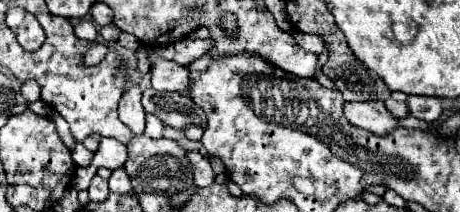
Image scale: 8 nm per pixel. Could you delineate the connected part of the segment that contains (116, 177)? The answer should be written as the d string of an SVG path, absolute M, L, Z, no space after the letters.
M124 168L114 170L114 172L112 172L112 176L110 176L110 180L108 180L108 184L110 184L110 192L116 192L116 194L132 192L130 178L128 178L128 174L126 174L126 170L124 170Z

